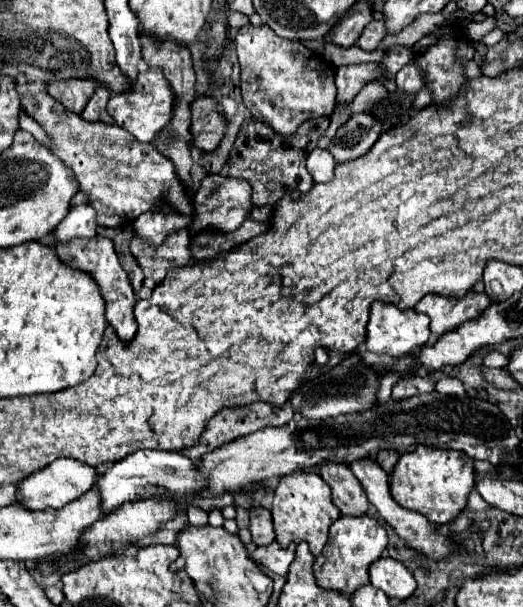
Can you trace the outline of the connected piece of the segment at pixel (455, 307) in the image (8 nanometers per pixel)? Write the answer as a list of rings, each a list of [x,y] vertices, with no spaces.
[[[467,293],[467,297],[451,299],[443,295],[425,295],[417,305],[415,311],[425,313],[431,319],[431,343],[435,343],[443,333],[457,329],[465,321],[479,317],[491,299],[485,293]]]

